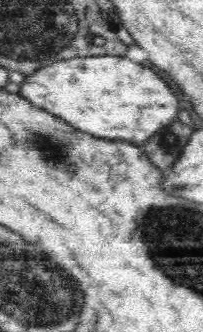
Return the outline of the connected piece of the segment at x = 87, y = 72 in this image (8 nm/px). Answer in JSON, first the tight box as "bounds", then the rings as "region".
{"bounds":[18,55,180,145],"region":[[[116,55],[54,62],[25,76],[18,94],[80,131],[136,145],[152,138],[160,127],[176,121],[180,109],[176,95],[152,69]]]}

